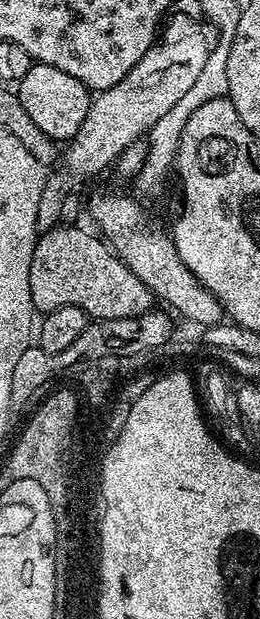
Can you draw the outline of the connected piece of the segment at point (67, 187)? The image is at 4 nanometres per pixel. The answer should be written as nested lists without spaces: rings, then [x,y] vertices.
[[[184,17],[176,21],[178,23],[173,27],[173,38],[154,42],[153,47],[131,67],[131,71],[118,85],[100,91],[92,98],[87,117],[66,146],[66,153],[64,150],[65,162],[61,169],[56,175],[50,174],[46,178],[45,188],[39,196],[38,232],[50,231],[58,226],[63,219],[61,210],[66,195],[78,192],[83,182],[97,176],[110,164],[112,166],[141,131],[152,130],[163,115],[169,113],[190,91],[191,85],[199,81],[199,73],[203,73],[207,57],[211,57],[217,48],[219,32],[208,21]]]

